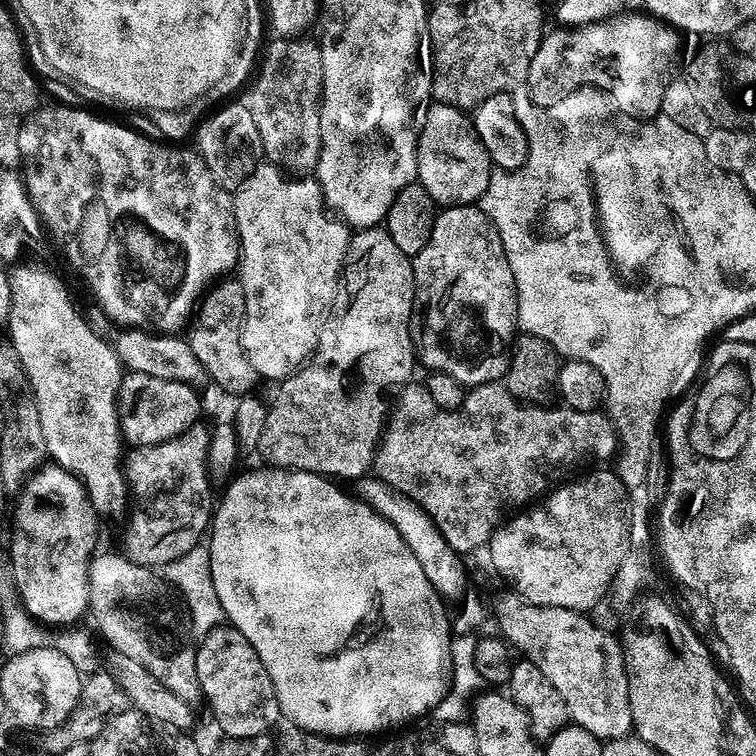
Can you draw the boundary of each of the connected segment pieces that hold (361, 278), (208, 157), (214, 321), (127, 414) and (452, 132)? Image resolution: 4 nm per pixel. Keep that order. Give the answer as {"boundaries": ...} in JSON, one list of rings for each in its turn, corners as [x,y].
{"boundaries":[[[[387,227],[365,228],[357,231],[349,239],[348,258],[344,261],[342,269],[342,296],[343,299],[345,296],[348,301],[344,305],[341,303],[325,319],[324,326],[320,330],[320,337],[316,343],[316,351],[308,357],[307,364],[303,368],[299,368],[295,374],[288,377],[287,380],[279,385],[280,394],[277,396],[275,404],[273,402],[272,407],[269,409],[266,426],[260,435],[258,452],[264,455],[263,463],[273,468],[293,468],[299,472],[313,472],[319,476],[335,478],[340,482],[345,482],[344,480],[355,482],[369,475],[376,463],[376,454],[386,431],[386,425],[390,420],[388,391],[391,388],[396,390],[401,386],[407,385],[413,379],[412,371],[418,368],[416,348],[412,345],[412,305],[416,302],[416,283],[414,282],[414,274],[412,273],[412,261],[406,254],[402,254],[402,250],[398,250],[398,245],[394,243],[394,238],[390,238]]],[[[247,103],[228,104],[221,112],[214,113],[212,120],[206,121],[200,128],[198,155],[223,188],[239,190],[251,179],[264,156],[262,134],[258,130],[256,115],[252,113],[251,107]]],[[[224,278],[213,283],[198,305],[194,316],[196,329],[187,337],[192,352],[202,362],[211,383],[217,384],[229,397],[239,398],[249,395],[258,383],[254,366],[242,350],[240,326],[244,323],[244,288],[239,279]]],[[[128,372],[121,379],[116,405],[120,411],[120,434],[132,446],[147,446],[166,442],[170,438],[178,438],[187,428],[195,426],[202,416],[202,396],[193,385],[166,378],[154,378],[141,372]]],[[[433,103],[419,125],[416,138],[416,180],[426,190],[426,194],[430,194],[432,201],[444,208],[453,208],[455,204],[476,204],[480,196],[486,194],[486,186],[490,186],[493,171],[491,156],[475,132],[473,117],[465,109]]]]}

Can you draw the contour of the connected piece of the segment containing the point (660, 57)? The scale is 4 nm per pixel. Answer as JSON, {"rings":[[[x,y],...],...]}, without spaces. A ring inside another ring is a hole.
{"rings":[[[648,14],[624,15],[617,15],[599,24],[584,26],[579,30],[549,31],[545,35],[538,46],[538,54],[534,54],[534,62],[530,62],[526,81],[526,88],[532,91],[537,105],[557,104],[577,92],[579,88],[598,88],[607,93],[617,105],[620,103],[626,111],[633,112],[628,114],[636,118],[652,118],[663,109],[664,95],[674,76],[672,63],[680,52],[681,33]]]}

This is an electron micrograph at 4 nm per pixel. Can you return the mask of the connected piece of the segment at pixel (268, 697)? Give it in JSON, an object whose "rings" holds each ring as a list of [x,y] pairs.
{"rings":[[[219,626],[203,637],[196,648],[196,673],[203,703],[208,703],[217,726],[227,739],[255,740],[257,736],[271,733],[271,728],[281,723],[282,713],[274,694],[274,682],[270,682],[262,658],[254,654],[254,646],[242,638],[237,628]]]}

